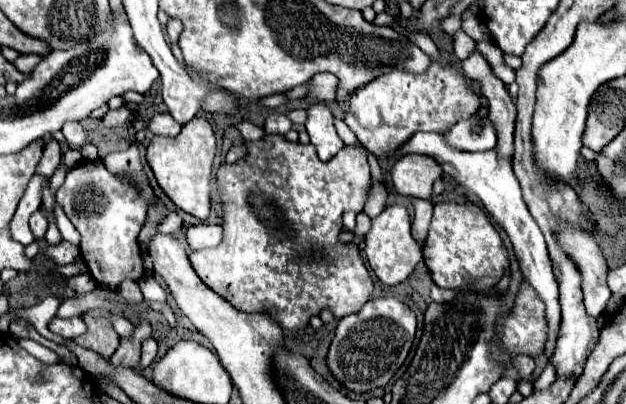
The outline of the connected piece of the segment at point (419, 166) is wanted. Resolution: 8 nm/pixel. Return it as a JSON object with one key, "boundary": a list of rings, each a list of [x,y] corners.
{"boundary":[[[406,154],[392,168],[392,182],[402,196],[430,198],[432,184],[442,176],[442,166],[424,154]]]}

